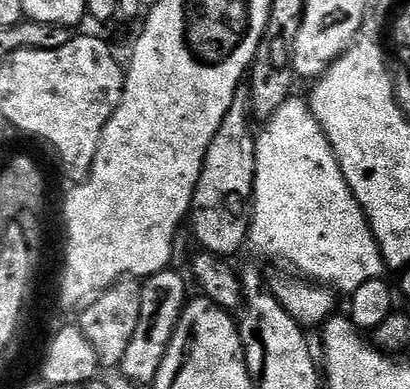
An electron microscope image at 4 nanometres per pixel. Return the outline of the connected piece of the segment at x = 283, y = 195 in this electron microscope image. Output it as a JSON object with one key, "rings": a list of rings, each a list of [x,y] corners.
{"rings":[[[294,94],[290,96],[287,102],[283,102],[283,106],[279,106],[279,110],[275,110],[273,117],[270,120],[264,121],[262,128],[265,129],[262,132],[260,129],[257,136],[257,173],[255,174],[255,182],[253,183],[253,221],[249,224],[248,243],[251,245],[251,248],[253,244],[254,250],[259,255],[266,256],[267,259],[274,260],[277,264],[286,264],[289,267],[286,269],[290,273],[296,274],[306,281],[331,288],[337,294],[342,294],[341,292],[351,294],[355,290],[359,290],[359,286],[363,286],[363,282],[382,279],[387,272],[385,260],[381,257],[381,248],[378,246],[375,234],[367,222],[365,212],[359,206],[359,202],[355,198],[351,186],[347,186],[347,178],[343,178],[343,170],[335,158],[333,148],[329,144],[327,137],[323,134],[323,130],[315,118],[315,114],[309,108],[308,99],[301,97],[300,100],[299,96]]]}

